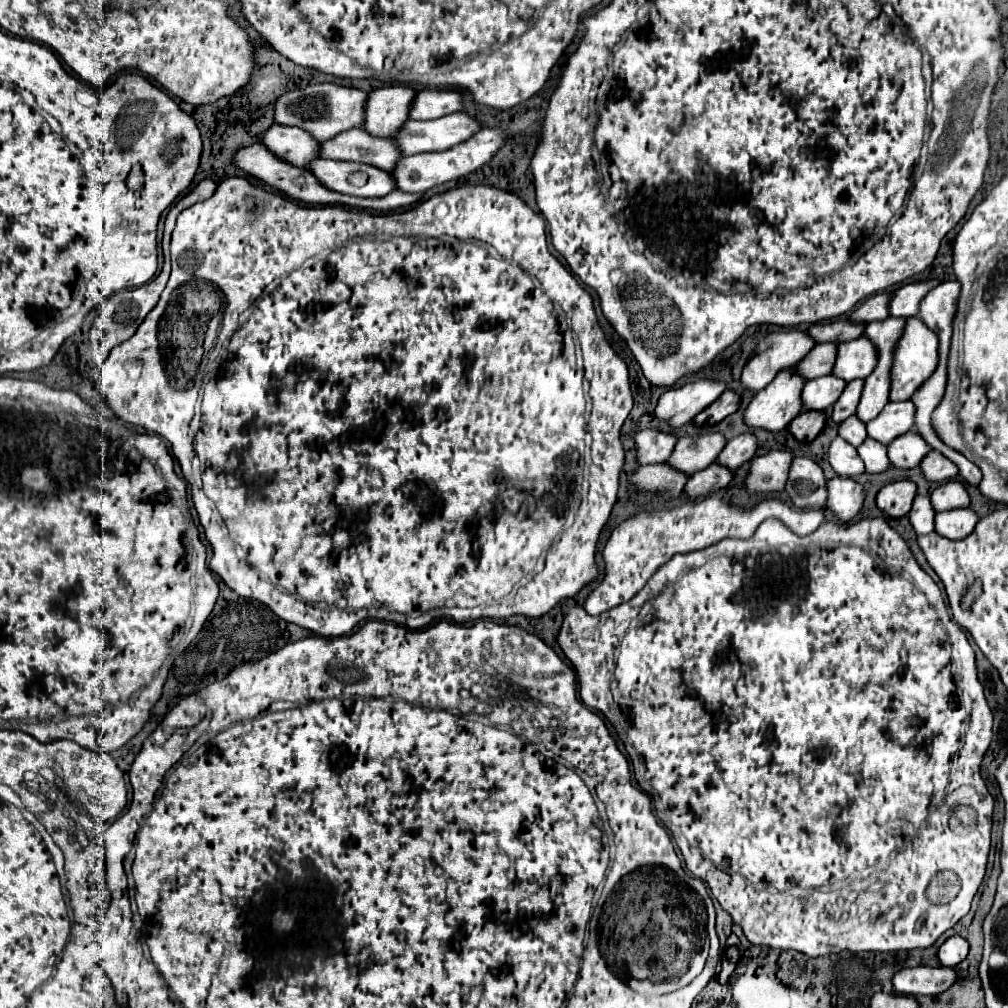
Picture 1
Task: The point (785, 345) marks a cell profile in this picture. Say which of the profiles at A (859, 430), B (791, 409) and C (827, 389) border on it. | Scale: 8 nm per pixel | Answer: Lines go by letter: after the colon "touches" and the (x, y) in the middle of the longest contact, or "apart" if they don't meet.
A: apart
B: touches (774, 377)
C: apart

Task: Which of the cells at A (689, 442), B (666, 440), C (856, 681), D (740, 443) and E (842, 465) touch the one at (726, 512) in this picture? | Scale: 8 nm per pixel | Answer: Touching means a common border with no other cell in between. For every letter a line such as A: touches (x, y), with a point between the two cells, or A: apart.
A: apart
B: apart
C: touches (702, 549)
D: apart
E: apart

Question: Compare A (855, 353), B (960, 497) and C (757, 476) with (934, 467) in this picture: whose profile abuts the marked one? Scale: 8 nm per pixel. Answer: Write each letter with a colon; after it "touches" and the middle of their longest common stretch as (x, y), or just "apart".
A: apart
B: touches (947, 480)
C: apart

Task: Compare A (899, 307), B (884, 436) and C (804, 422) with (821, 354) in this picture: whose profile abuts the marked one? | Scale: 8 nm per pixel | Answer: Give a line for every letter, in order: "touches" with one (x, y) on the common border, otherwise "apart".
A: apart
B: apart
C: apart

